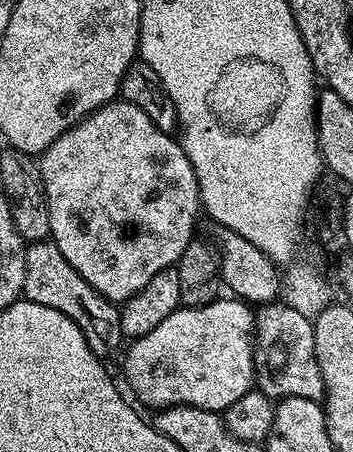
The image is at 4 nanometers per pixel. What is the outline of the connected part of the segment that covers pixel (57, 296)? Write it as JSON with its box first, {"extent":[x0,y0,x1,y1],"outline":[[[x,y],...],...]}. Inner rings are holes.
{"extent":[23,241,125,357],"outline":[[[45,241],[27,244],[24,260],[26,277],[23,298],[38,305],[46,305],[49,309],[58,309],[58,313],[66,313],[66,317],[70,317],[70,321],[74,321],[74,325],[82,329],[82,337],[86,337],[86,345],[90,345],[94,354],[107,357],[116,350],[121,350],[120,342],[125,336],[120,328],[117,304],[104,299],[90,284],[82,281],[82,277],[72,268],[70,261],[66,261],[66,257],[58,253],[55,243]]]}

